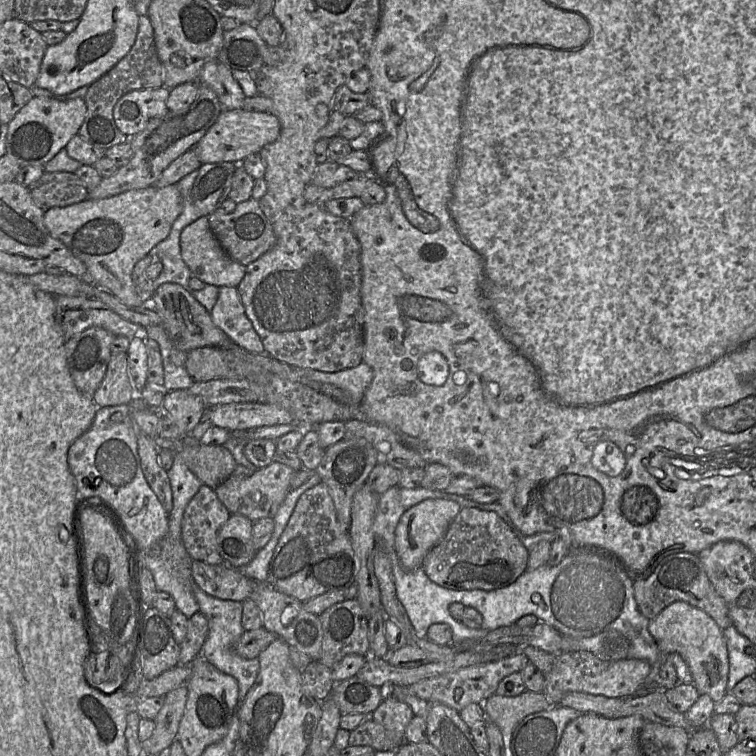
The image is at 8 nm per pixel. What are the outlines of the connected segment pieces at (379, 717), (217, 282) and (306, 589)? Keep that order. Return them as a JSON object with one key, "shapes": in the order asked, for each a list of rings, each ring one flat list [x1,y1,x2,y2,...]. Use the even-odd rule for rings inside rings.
{"shapes":[[[387,696,369,718,382,725,387,731,395,734,398,738,403,739,405,729,414,716,408,704]],[[203,216,187,225,180,234,180,250,183,261,192,276,208,285,217,287,237,287,243,279,246,267,227,255,217,238,214,236,208,217]],[[321,482,304,492,298,499,274,550,268,569,267,583,280,593,300,602,306,602,324,593,347,590,351,585,356,584,358,571,359,560,352,548,349,531,343,529,339,523,329,490]]]}

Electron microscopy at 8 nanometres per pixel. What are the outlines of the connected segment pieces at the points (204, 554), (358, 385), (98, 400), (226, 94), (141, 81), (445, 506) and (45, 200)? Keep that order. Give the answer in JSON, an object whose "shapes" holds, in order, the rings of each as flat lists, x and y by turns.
{"shapes":[[[203,484,187,504,181,522,181,540,192,560,222,564,217,534,230,515,215,491]],[[363,361,356,367,338,372,322,372,287,365,301,376,318,382,332,384,342,389,347,394,346,405,359,406,374,377,372,368]],[[126,353,112,355,105,376,95,391,92,400,99,407,129,404,138,394,128,377,128,356]],[[218,59,207,62,197,81,207,85,217,95,222,110,241,109,245,95,232,75,232,70]],[[147,15,139,16,137,36,129,52,108,72,88,86,84,97,86,117,77,134,83,140,103,150,129,141,130,137,123,134,115,124,113,108,116,102,132,90,162,87,163,81,164,71,157,56,151,22]],[[426,499,403,513,395,530,395,550,406,571,421,567,426,554,443,539,460,509,461,506,452,500]],[[46,172,28,187,33,202,46,211,65,207,88,198,88,190,75,173]]]}

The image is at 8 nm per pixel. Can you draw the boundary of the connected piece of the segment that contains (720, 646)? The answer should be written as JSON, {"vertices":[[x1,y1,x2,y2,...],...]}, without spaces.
{"vertices":[[676,601,649,621,648,631,661,653,678,653,683,658,691,673,691,683,700,694,709,695,715,703,724,698,729,674,727,644,723,631,706,612,686,602]]}

